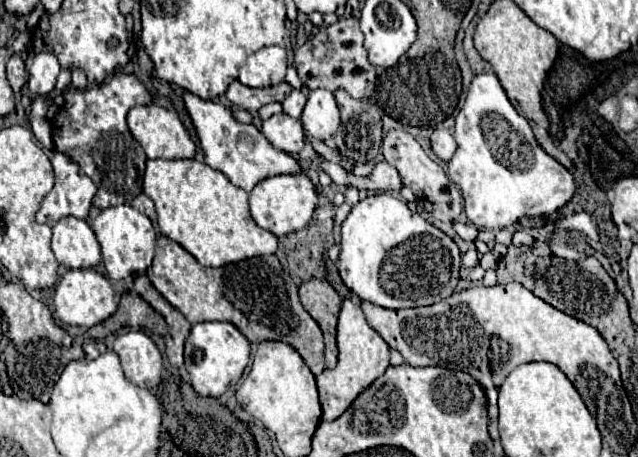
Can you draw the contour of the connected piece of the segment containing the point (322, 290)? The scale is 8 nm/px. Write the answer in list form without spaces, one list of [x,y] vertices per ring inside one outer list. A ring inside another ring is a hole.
[[[311,279],[299,287],[299,299],[325,335],[325,363],[329,369],[333,369],[337,365],[335,327],[341,309],[341,297],[327,281]]]

